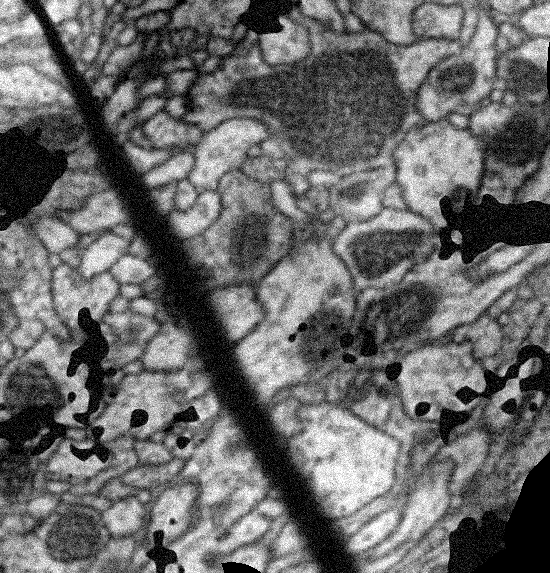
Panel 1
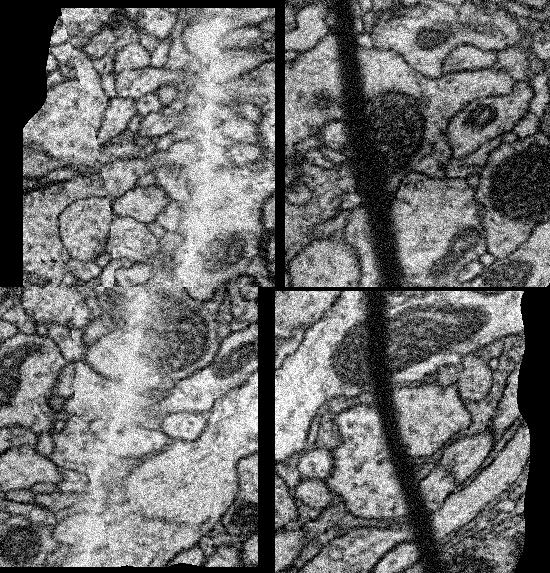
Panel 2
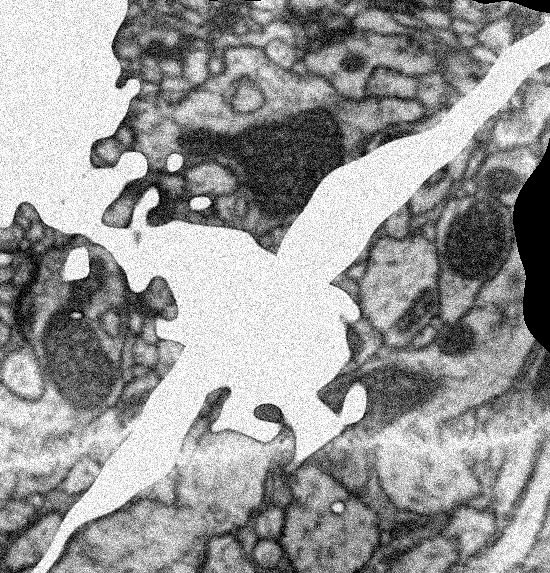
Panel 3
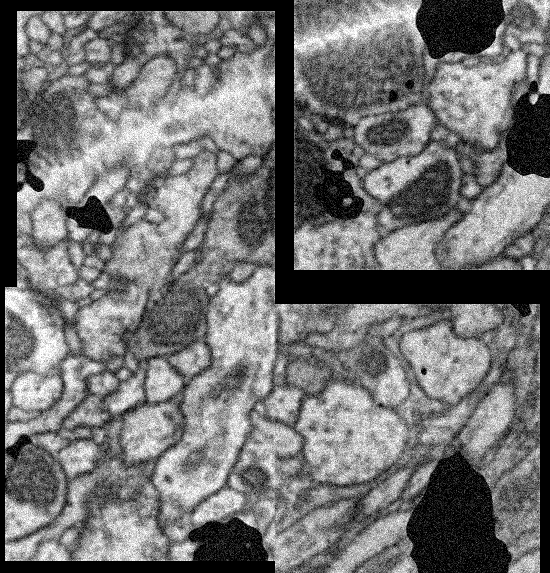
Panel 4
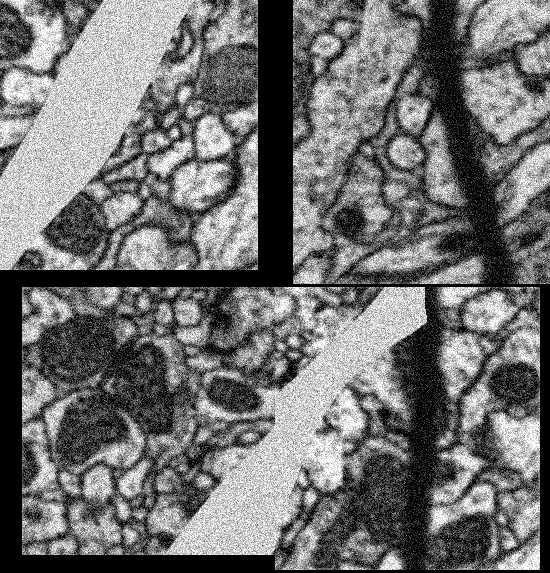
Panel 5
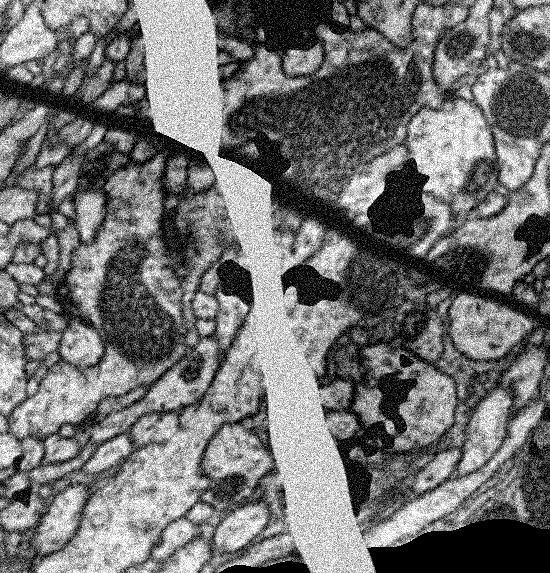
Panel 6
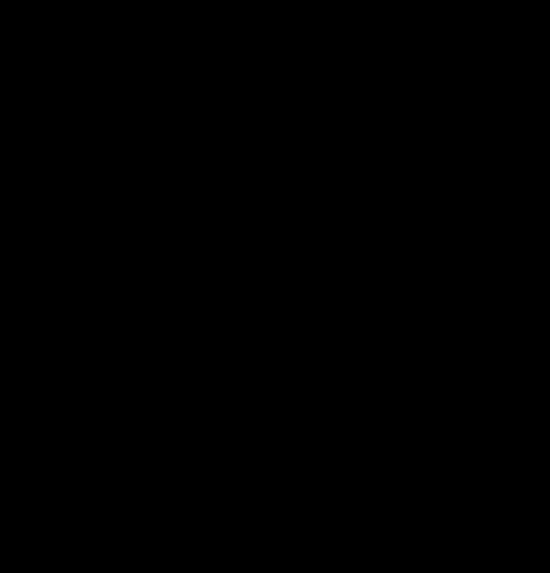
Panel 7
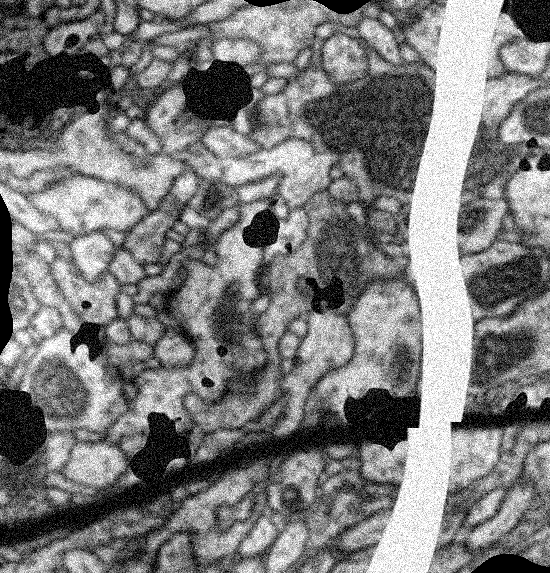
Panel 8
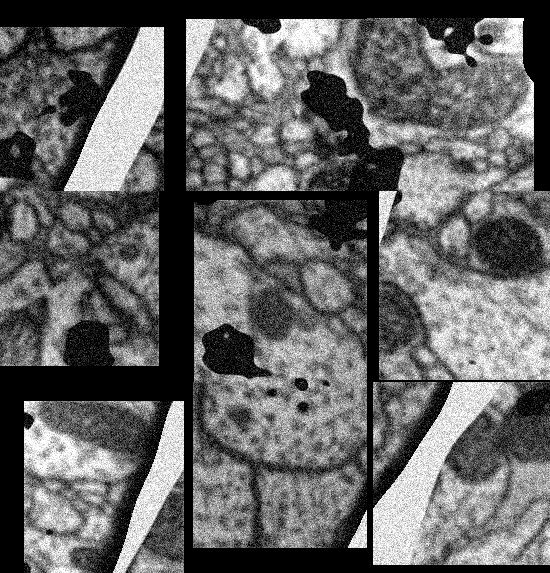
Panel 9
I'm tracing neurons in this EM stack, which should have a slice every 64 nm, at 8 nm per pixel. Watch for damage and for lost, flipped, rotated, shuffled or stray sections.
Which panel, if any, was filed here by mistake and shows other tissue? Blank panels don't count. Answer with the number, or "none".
9

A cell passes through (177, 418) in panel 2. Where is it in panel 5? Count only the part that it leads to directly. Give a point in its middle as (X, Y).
(249, 116)

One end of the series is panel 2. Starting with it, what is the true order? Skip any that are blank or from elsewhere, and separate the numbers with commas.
2, 3, 6, 1, 8, 4, 5

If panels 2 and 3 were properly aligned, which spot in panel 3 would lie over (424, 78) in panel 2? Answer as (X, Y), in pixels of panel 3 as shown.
(348, 99)

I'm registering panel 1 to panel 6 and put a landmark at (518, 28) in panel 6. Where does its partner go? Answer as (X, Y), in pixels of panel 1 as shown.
(524, 61)

